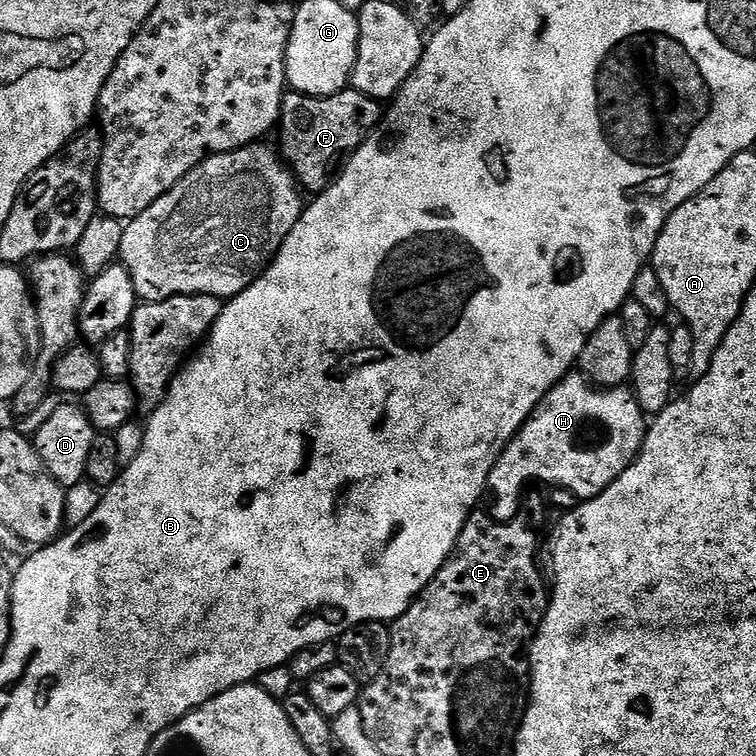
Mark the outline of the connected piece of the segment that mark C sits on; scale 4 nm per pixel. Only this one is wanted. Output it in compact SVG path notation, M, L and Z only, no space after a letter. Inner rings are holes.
M257 142L233 152L206 157L169 192L162 194L158 202L146 206L142 214L125 223L118 260L130 274L141 301L153 304L175 296L231 298L264 273L306 207L292 169L286 166L273 145L272 148L268 142Z

